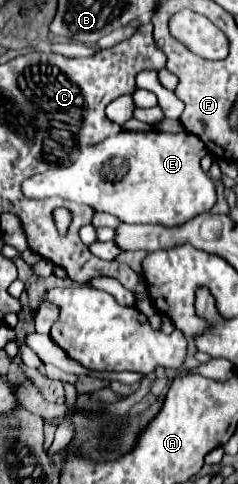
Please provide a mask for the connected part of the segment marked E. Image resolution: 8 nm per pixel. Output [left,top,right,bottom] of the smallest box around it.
[21,131,215,227]

